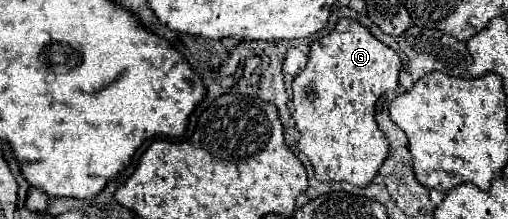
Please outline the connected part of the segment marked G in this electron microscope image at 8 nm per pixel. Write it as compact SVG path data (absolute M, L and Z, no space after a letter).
M340 19L328 37L322 37L310 45L308 65L292 81L292 117L296 129L300 131L298 149L312 163L318 181L346 181L356 187L366 187L378 175L378 169L388 157L388 139L374 119L374 105L384 91L398 87L400 69L402 61L398 53L352 19Z

